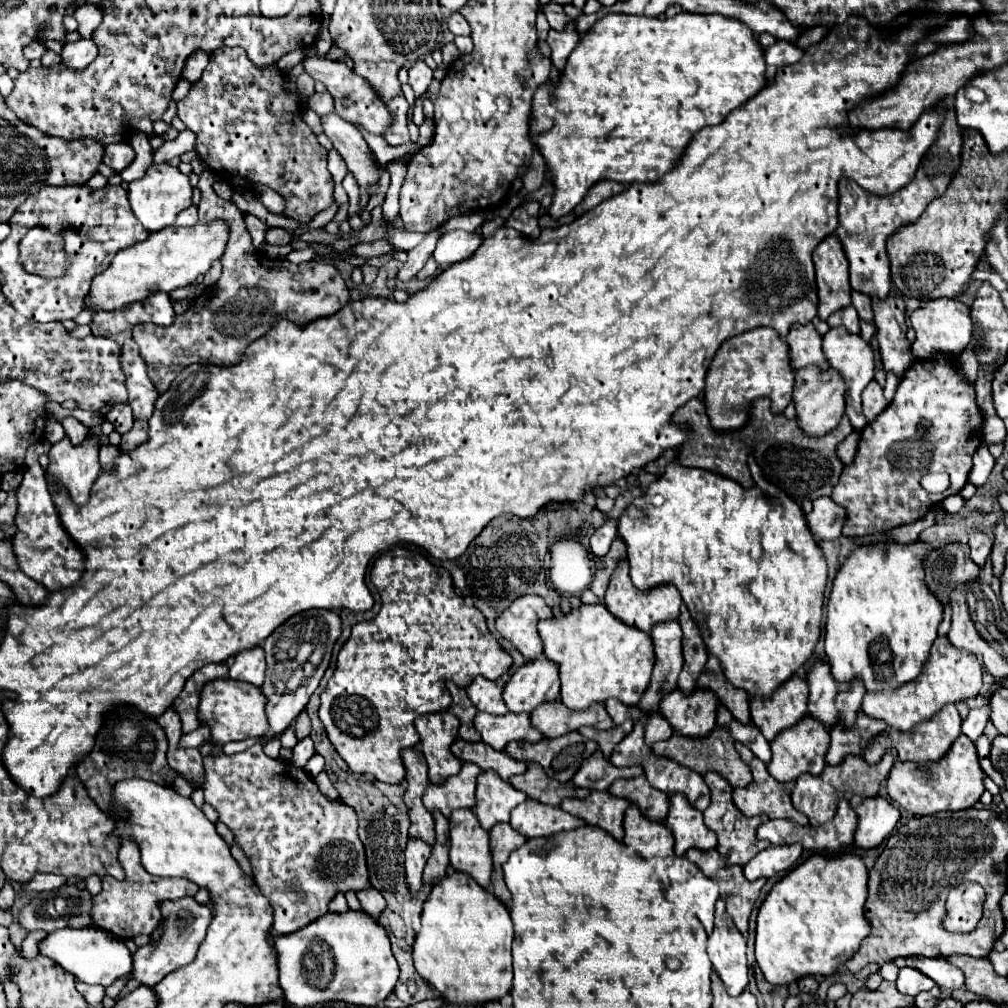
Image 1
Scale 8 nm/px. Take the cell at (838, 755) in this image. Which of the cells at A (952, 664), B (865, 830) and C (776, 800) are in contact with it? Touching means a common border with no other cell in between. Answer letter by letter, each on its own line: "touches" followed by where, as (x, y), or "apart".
A: touches (874, 718)
B: apart
C: apart

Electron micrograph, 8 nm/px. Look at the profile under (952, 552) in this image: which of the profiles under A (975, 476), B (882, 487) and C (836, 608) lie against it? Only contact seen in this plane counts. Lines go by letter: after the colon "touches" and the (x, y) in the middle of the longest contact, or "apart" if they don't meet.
A: apart
B: apart
C: touches (926, 583)

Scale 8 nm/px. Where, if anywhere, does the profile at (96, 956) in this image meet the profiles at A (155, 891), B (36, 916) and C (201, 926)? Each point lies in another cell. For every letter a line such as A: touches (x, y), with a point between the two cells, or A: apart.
A: touches (109, 932)
B: touches (70, 927)
C: touches (131, 965)

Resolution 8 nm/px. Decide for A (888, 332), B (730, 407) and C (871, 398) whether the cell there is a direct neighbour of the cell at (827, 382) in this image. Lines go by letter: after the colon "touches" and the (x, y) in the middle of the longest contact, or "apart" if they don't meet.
A: apart
B: touches (793, 385)
C: apart

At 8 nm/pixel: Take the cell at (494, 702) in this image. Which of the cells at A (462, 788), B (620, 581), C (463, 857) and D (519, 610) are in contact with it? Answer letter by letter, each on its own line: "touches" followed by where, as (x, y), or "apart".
A: apart
B: apart
C: apart
D: apart

